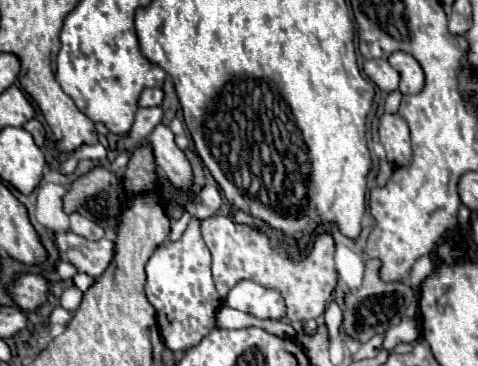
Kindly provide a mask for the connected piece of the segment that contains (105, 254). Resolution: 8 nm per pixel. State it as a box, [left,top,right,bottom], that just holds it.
[56,231,114,277]

